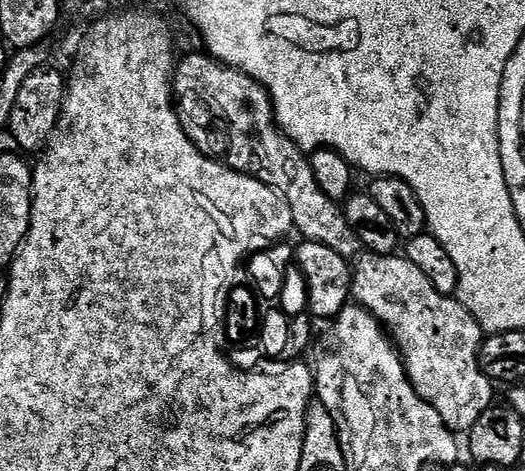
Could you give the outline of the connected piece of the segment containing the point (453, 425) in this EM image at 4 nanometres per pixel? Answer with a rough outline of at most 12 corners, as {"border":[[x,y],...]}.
{"border":[[400,254],[361,255],[355,303],[452,433],[493,407],[484,329]]}

